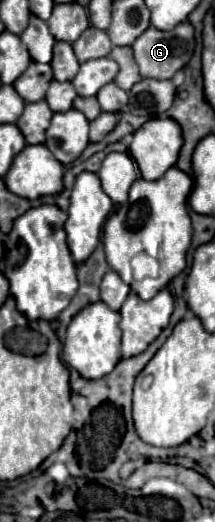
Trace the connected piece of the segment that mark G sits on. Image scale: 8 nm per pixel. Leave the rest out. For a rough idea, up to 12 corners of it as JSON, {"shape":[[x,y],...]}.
{"shape":[[148,27],[132,45],[140,75],[172,79],[190,61],[194,27]]}

